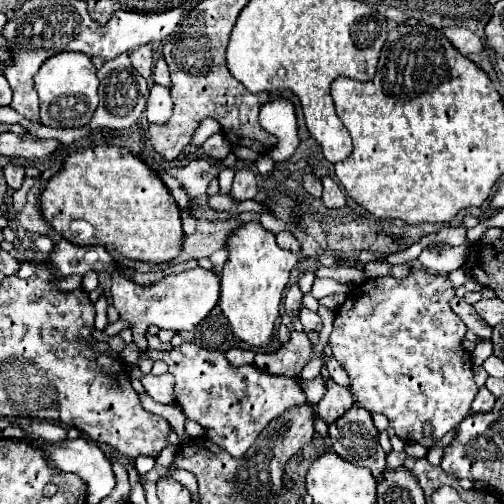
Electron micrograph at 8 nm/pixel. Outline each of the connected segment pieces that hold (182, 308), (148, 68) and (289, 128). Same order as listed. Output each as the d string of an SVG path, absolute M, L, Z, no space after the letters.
M200 266L184 270L180 274L170 274L162 282L152 286L140 286L126 276L112 276L112 290L110 290L112 304L120 312L120 318L132 324L134 342L140 348L140 352L148 352L148 342L144 334L150 324L176 332L194 330L218 304L218 296L220 296L220 276Z
M146 44L146 46L136 48L136 50L130 54L130 60L132 60L132 66L134 66L144 78L150 78L150 76L152 76L152 70L154 70L154 48L152 48L152 44Z
M284 98L264 104L260 110L260 124L278 138L278 144L276 144L276 148L272 148L270 158L274 162L288 160L300 144L300 140L296 136L294 106Z

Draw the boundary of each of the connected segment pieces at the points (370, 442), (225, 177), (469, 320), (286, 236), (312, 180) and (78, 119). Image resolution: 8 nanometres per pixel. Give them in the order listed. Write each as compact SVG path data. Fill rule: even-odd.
M350 408L342 418L328 426L330 444L344 460L370 468L378 478L386 470L386 452L378 444L378 430L372 424L370 412L364 408Z
M224 168L224 170L218 174L218 180L220 180L220 194L230 194L232 180L234 180L234 170Z
M454 296L450 300L450 308L460 316L460 320L468 326L468 330L476 332L480 338L486 338L486 340L492 336L492 328L480 318L480 314L474 310L474 306L470 306L464 298Z
M280 232L280 234L276 234L276 240L278 240L278 246L280 246L280 248L290 250L290 252L300 252L300 244L298 244L298 240L296 240L290 232Z
M314 174L304 176L302 186L304 186L304 190L306 190L310 196L314 196L314 198L320 198L320 196L322 196L322 182L320 182Z
M60 52L48 58L34 76L34 88L40 96L40 122L46 126L86 126L98 106L96 68L90 56L84 56L82 52Z

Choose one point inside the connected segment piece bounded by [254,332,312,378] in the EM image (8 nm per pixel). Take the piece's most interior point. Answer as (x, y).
(288, 361)

